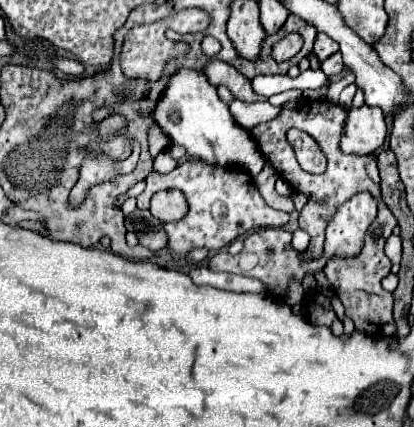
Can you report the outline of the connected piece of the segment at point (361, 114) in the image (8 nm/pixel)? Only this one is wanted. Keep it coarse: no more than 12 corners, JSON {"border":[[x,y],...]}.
{"border":[[349,109],[341,151],[371,155],[385,143],[383,111]]}

